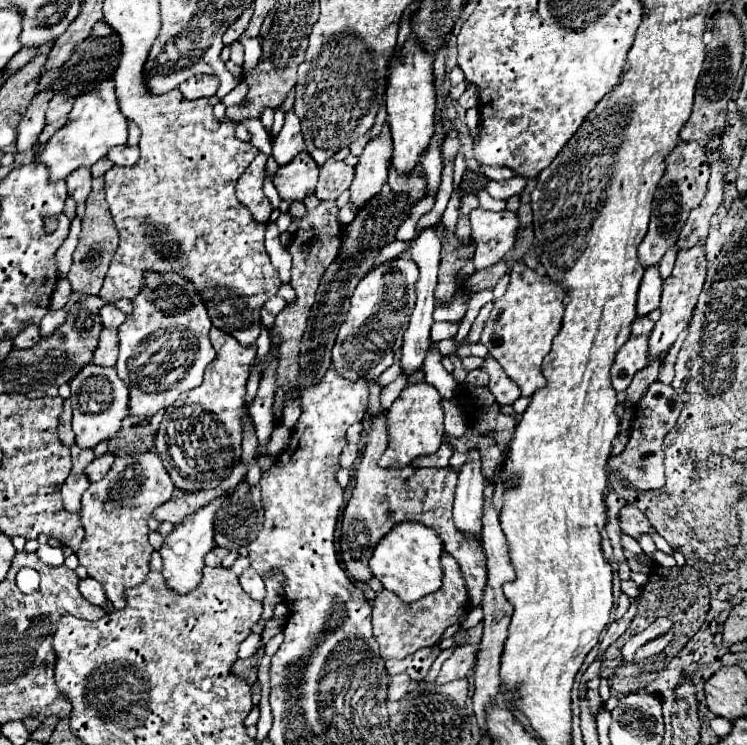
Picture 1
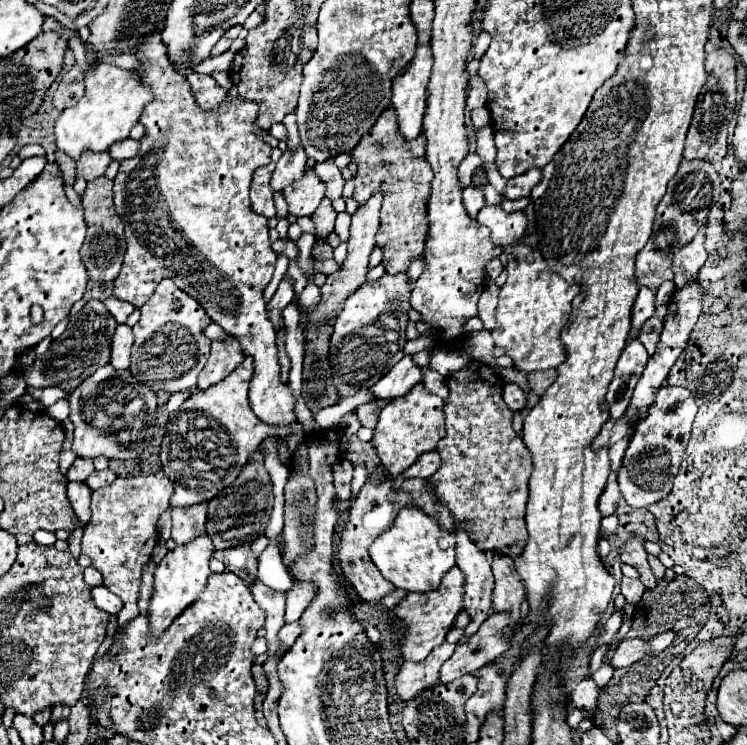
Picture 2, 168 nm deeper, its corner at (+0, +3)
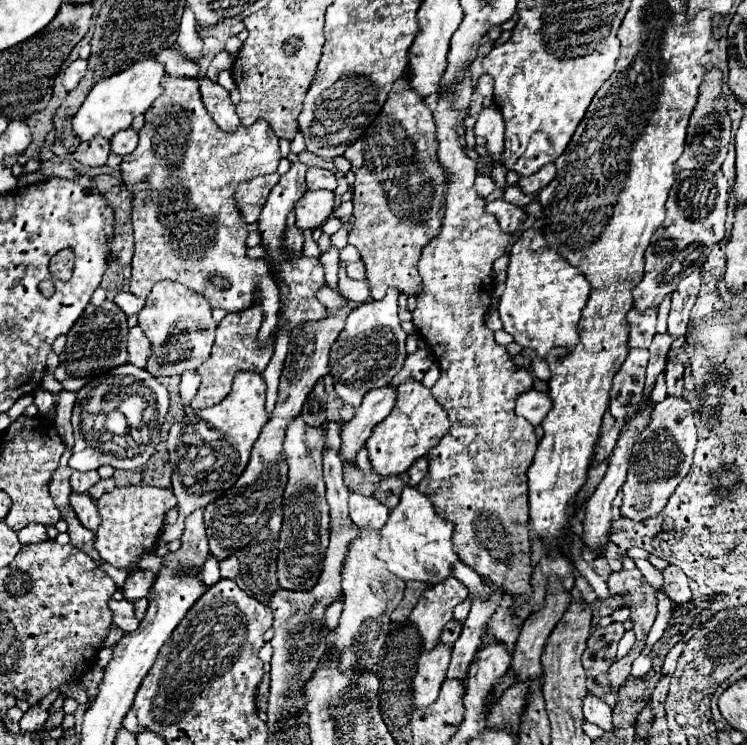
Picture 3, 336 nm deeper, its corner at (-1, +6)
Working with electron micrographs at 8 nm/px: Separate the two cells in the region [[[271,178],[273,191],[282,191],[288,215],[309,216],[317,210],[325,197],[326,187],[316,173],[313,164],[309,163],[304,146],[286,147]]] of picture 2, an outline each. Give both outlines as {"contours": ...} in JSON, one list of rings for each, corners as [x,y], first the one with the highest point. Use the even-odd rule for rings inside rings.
{"contours":[[[[302,145],[292,150],[286,147],[282,153],[270,181],[273,191],[282,191],[291,183],[299,181],[305,173],[306,165],[310,164]]],[[[313,164],[306,165],[302,178],[282,190],[288,206],[288,215],[297,218],[311,217],[325,197],[325,190],[322,180],[316,177]]]]}

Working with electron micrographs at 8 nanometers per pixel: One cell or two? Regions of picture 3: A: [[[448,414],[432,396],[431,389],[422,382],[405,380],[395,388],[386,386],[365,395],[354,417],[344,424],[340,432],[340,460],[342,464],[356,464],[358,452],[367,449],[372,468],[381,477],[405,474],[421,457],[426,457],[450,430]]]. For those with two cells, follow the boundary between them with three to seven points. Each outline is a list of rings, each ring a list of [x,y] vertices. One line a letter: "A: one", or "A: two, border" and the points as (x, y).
A: two, border (395, 388), (396, 393), (393, 406), (387, 417), (373, 428), (364, 445), (365, 447)

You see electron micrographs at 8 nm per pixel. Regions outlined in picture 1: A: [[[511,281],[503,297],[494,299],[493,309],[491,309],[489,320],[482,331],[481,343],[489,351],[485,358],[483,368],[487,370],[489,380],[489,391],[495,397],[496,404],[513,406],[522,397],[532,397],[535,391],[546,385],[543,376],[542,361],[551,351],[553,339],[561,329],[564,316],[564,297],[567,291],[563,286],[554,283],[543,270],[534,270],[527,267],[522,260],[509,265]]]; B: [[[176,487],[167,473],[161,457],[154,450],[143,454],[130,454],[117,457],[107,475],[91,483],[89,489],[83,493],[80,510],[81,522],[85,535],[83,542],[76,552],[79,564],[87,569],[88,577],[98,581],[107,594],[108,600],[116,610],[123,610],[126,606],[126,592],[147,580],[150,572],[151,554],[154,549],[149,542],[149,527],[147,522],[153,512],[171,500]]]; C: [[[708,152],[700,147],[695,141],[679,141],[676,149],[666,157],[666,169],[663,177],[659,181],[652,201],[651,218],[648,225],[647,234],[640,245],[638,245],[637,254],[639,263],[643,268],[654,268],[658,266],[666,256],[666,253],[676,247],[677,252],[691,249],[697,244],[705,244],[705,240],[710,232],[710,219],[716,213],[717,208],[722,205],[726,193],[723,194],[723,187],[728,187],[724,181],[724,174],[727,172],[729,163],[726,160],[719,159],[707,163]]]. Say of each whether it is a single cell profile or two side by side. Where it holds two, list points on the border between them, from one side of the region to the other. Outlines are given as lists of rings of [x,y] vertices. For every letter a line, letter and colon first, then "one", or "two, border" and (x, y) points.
A: two, border (489, 353), (517, 385), (522, 395)
B: one
C: two, border (710, 165), (705, 194), (698, 205), (688, 213), (685, 224), (678, 234), (675, 246)

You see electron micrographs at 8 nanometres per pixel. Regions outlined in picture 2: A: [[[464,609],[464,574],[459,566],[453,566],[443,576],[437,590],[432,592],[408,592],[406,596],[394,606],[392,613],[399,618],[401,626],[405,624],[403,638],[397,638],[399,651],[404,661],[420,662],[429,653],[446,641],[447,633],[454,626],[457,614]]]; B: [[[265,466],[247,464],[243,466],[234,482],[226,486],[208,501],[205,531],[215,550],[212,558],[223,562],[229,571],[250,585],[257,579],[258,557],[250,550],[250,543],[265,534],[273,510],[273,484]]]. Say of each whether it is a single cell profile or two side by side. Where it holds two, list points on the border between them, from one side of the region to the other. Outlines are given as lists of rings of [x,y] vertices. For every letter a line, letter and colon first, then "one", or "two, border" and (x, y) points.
A: one
B: two, border (249, 545), (240, 544), (230, 548), (215, 549)

